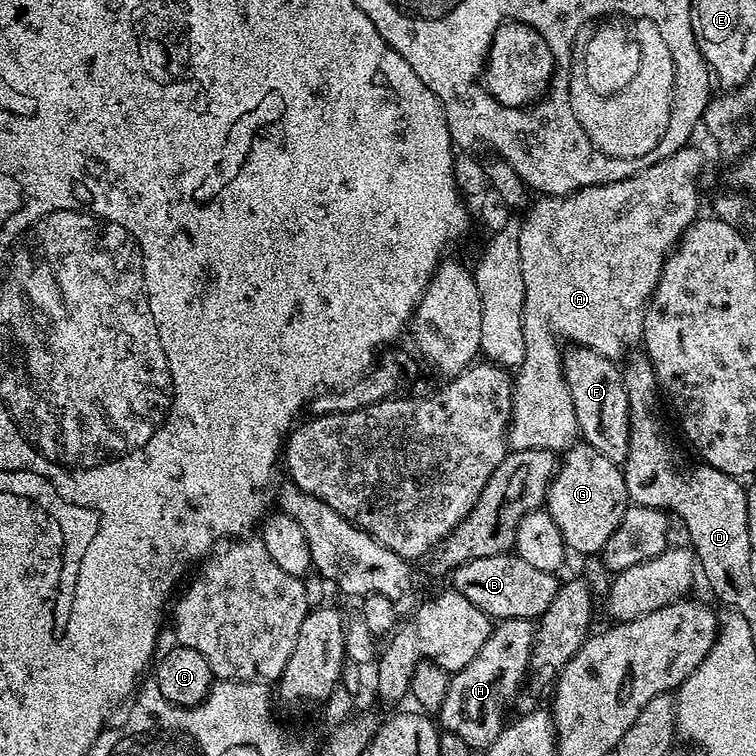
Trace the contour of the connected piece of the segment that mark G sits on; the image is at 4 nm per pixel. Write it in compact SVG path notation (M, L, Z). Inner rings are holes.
M576 442L563 453L562 459L559 461L555 475L548 486L546 510L550 514L550 518L554 518L558 530L562 534L565 549L572 551L573 548L576 552L600 554L603 553L610 534L614 534L614 530L624 519L626 508L623 508L620 503L625 503L627 500L628 491L621 465L615 460L598 454L598 450L594 450L589 444Z

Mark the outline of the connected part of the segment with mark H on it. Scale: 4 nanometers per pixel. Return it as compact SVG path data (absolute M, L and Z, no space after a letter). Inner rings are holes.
M500 620L486 638L482 650L460 672L451 673L446 696L438 709L438 724L445 732L456 732L469 749L487 749L504 729L504 707L521 691L528 670L534 624L529 620Z

